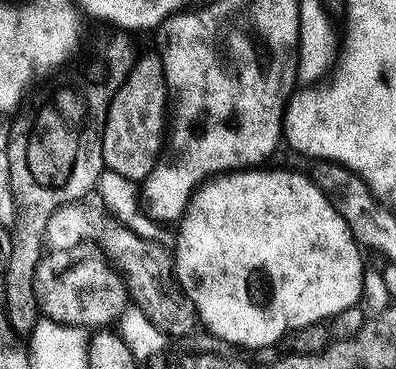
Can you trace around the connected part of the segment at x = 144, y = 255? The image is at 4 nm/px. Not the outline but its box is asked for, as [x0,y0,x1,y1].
[45,189,199,339]

